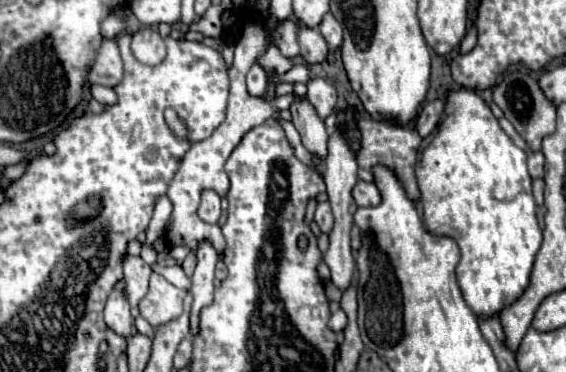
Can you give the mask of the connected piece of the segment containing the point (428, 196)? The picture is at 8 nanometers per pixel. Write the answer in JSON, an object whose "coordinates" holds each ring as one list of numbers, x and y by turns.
{"coordinates":[[448,90,444,114,438,128,422,140,416,178,422,194,420,204,426,228,432,234,454,238,460,246,456,276,466,304,478,316,498,314,502,308,512,304,528,286,534,256,540,250,542,242,542,232,536,222,532,178,526,166,526,152,506,136,490,106,474,90]]}

